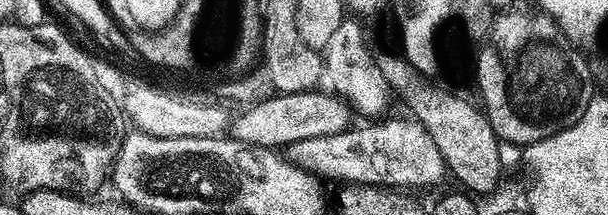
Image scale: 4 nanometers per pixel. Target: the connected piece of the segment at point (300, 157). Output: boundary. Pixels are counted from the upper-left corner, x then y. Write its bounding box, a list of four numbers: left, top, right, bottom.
[286,118,446,190]

